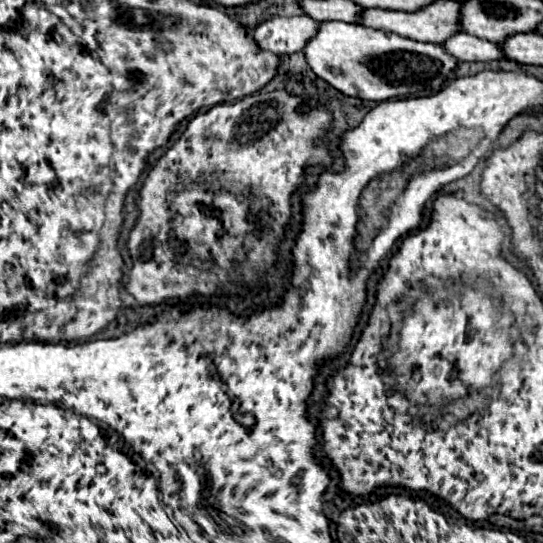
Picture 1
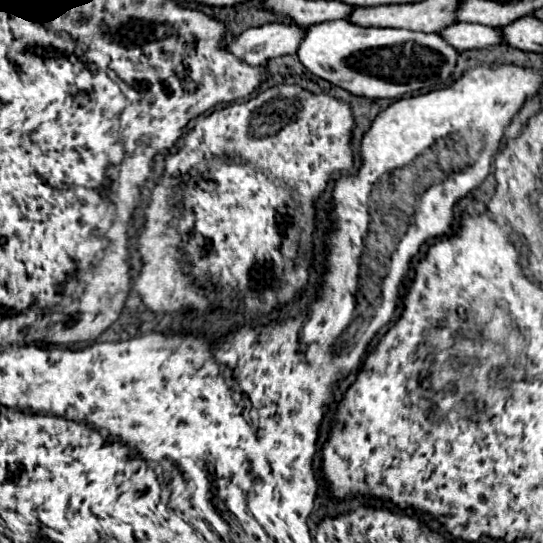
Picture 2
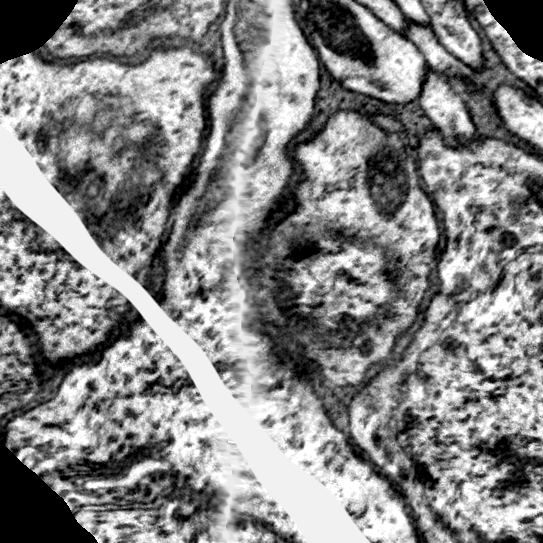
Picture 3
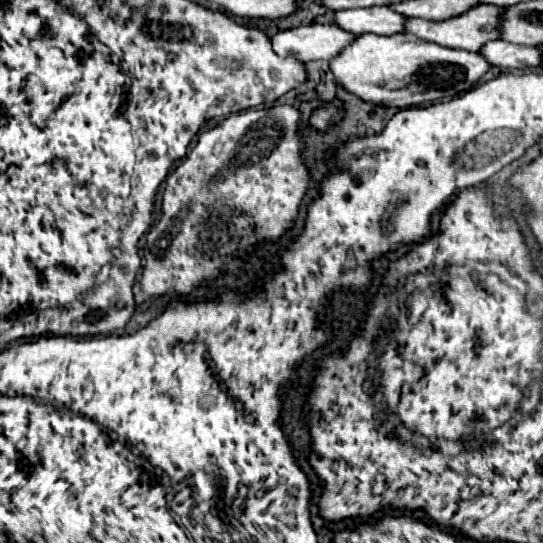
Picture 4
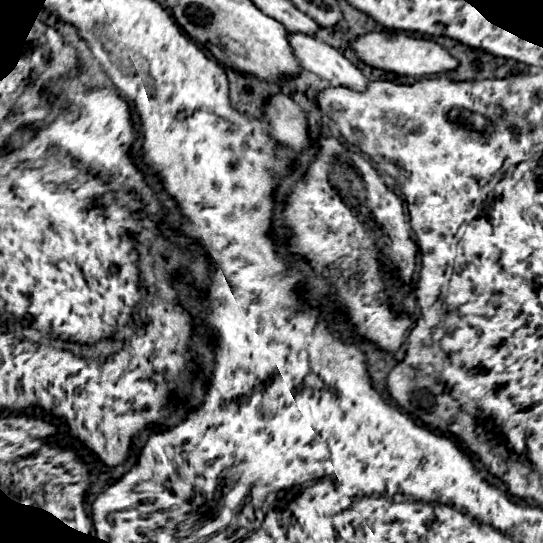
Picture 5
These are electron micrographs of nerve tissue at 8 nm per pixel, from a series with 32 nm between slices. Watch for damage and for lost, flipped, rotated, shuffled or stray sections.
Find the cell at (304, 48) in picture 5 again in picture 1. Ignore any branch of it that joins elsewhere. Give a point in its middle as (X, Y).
(283, 36)

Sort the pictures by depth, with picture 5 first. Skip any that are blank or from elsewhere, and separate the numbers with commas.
5, 4, 1, 3, 2

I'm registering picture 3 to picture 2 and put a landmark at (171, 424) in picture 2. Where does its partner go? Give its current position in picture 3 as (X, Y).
(213, 453)

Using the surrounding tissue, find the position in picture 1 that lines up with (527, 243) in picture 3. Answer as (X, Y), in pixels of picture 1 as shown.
(114, 62)

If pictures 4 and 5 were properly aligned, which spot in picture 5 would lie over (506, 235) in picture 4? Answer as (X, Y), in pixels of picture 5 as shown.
(68, 130)

